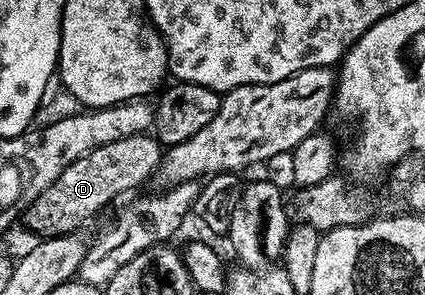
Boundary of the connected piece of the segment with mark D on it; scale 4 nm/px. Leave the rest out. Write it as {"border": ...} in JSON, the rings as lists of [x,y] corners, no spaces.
{"border":[[[152,133],[127,136],[123,140],[115,140],[111,144],[103,144],[95,148],[87,156],[75,160],[40,194],[27,211],[29,226],[37,236],[67,235],[80,231],[80,226],[88,218],[93,218],[108,202],[141,186],[149,177],[158,173],[163,147]]]}

